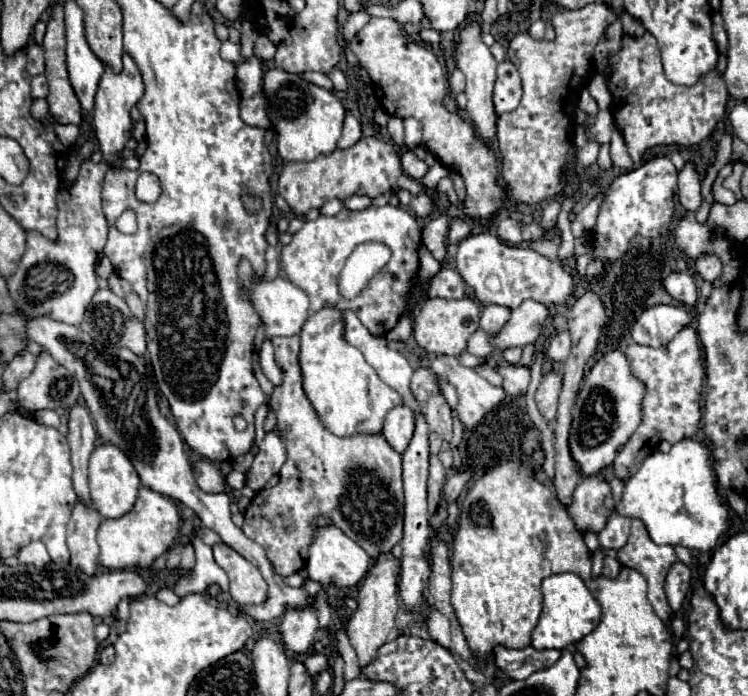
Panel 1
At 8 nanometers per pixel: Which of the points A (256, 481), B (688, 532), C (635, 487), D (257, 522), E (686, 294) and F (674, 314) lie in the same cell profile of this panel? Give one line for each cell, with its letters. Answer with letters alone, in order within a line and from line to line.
A
B C
D
E
F

